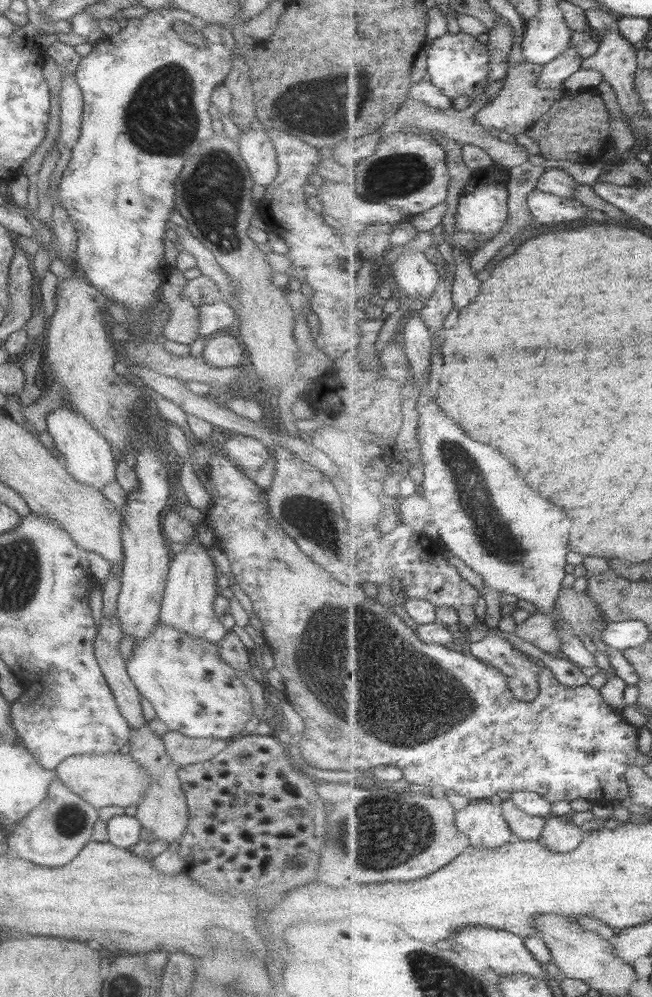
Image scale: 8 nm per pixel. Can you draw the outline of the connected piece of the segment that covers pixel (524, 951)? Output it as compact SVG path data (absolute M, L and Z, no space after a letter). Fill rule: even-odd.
M465 926L459 928L457 932L457 942L463 944L465 948L483 954L489 960L489 966L495 970L497 975L513 976L513 974L527 974L533 978L547 981L549 975L543 967L543 963L535 958L535 955L529 951L529 947L525 944L525 939L522 936L506 930L497 930L489 926Z

